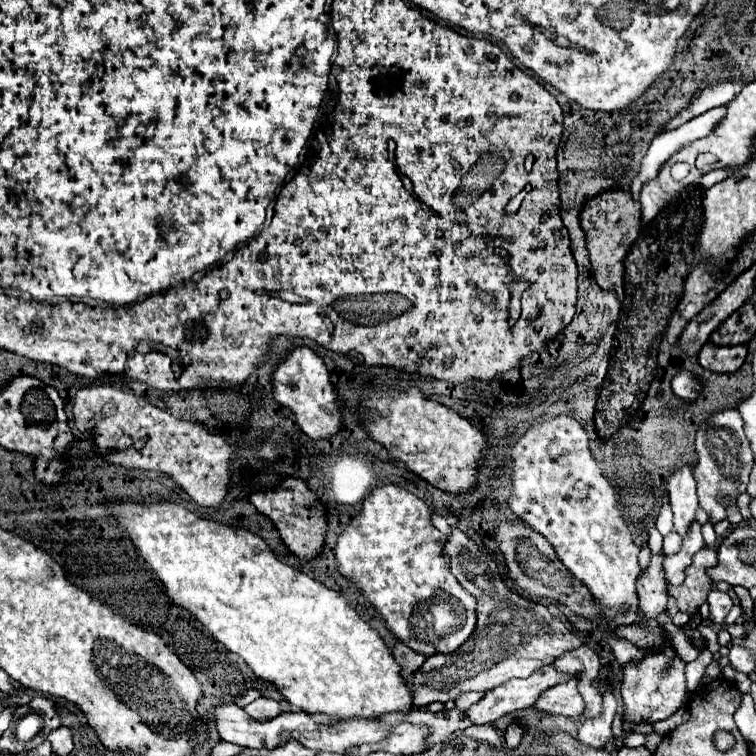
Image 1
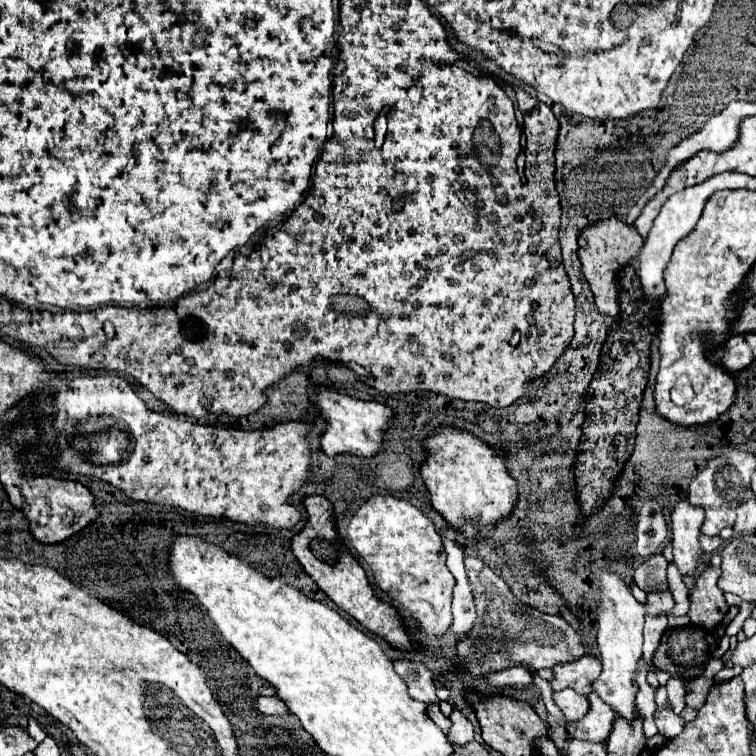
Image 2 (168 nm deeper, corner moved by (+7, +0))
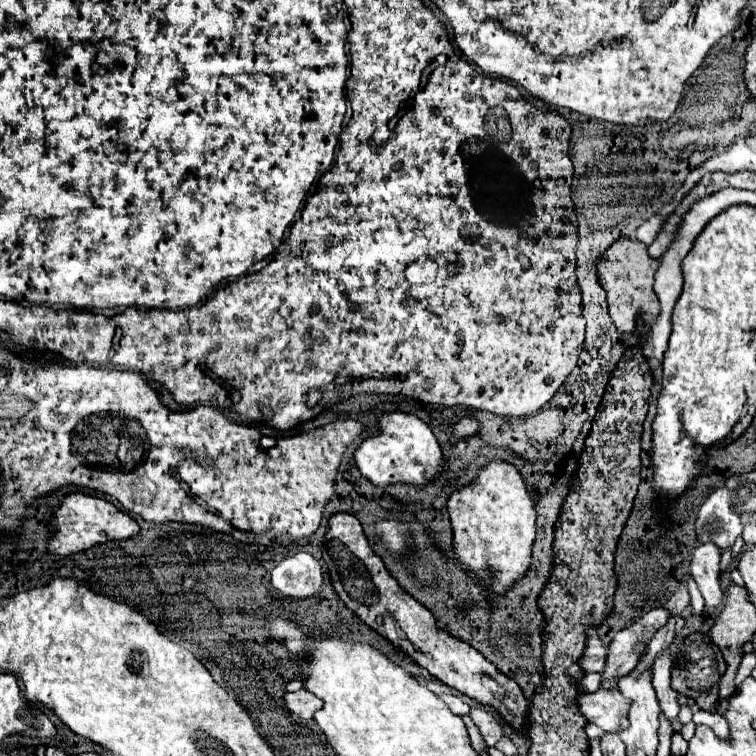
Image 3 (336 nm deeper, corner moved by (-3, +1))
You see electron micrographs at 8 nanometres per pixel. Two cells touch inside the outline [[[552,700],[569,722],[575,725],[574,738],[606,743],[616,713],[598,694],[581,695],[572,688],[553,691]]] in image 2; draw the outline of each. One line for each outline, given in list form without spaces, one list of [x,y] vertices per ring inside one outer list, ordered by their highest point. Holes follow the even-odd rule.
[[[572,688],[553,691],[552,700],[559,707],[559,711],[569,722],[577,723],[589,711],[589,702],[586,695],[581,695]]]
[[[591,692],[586,695],[589,711],[575,725],[574,738],[592,742],[606,743],[611,733],[616,713],[598,694]]]

